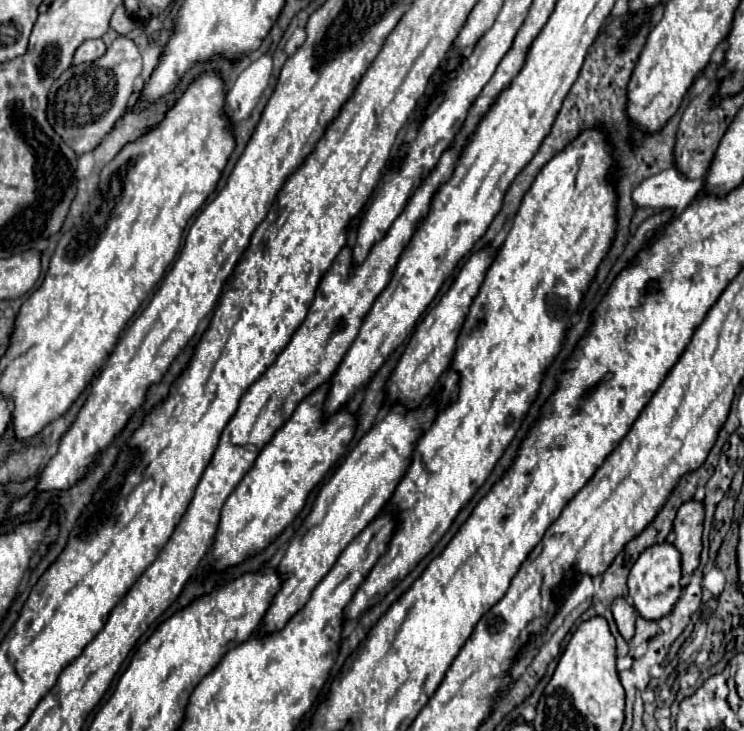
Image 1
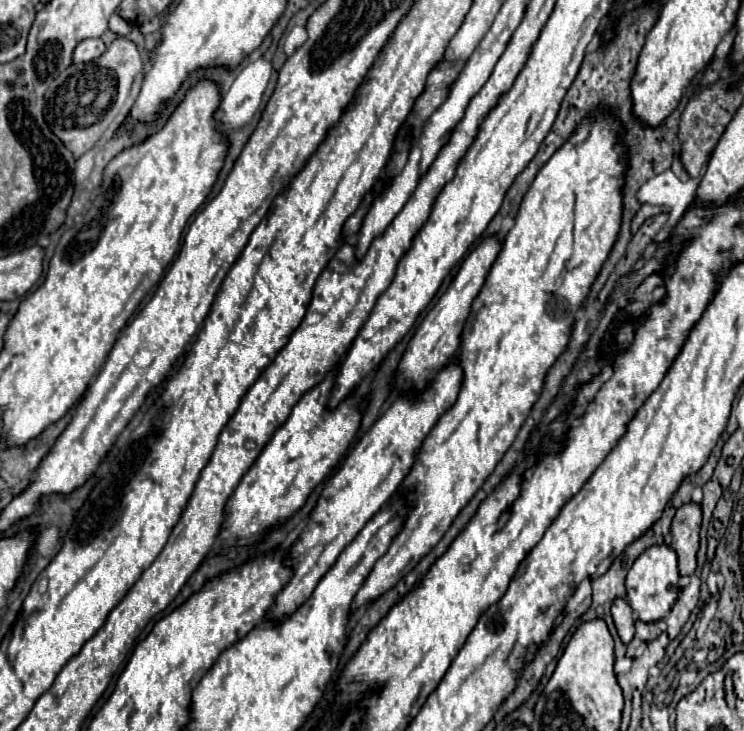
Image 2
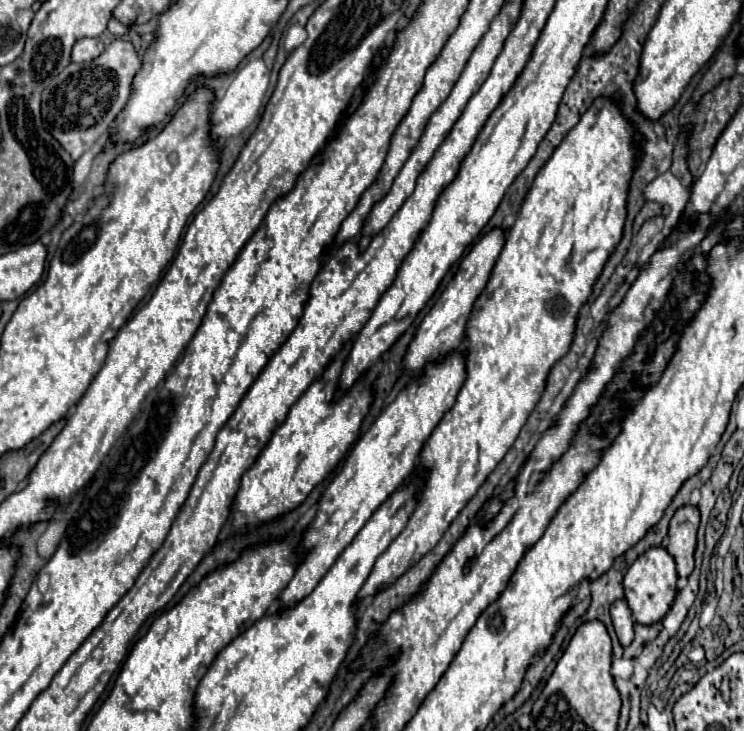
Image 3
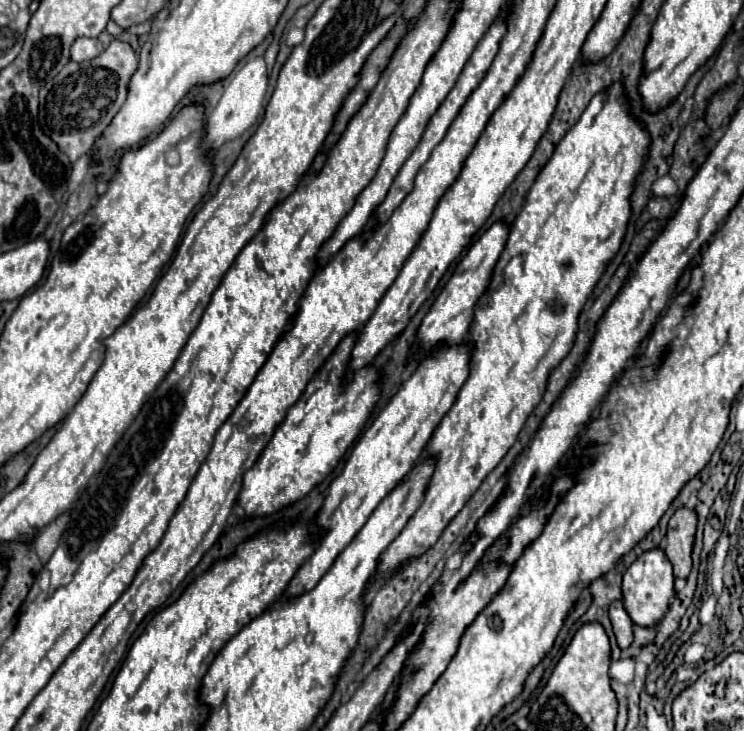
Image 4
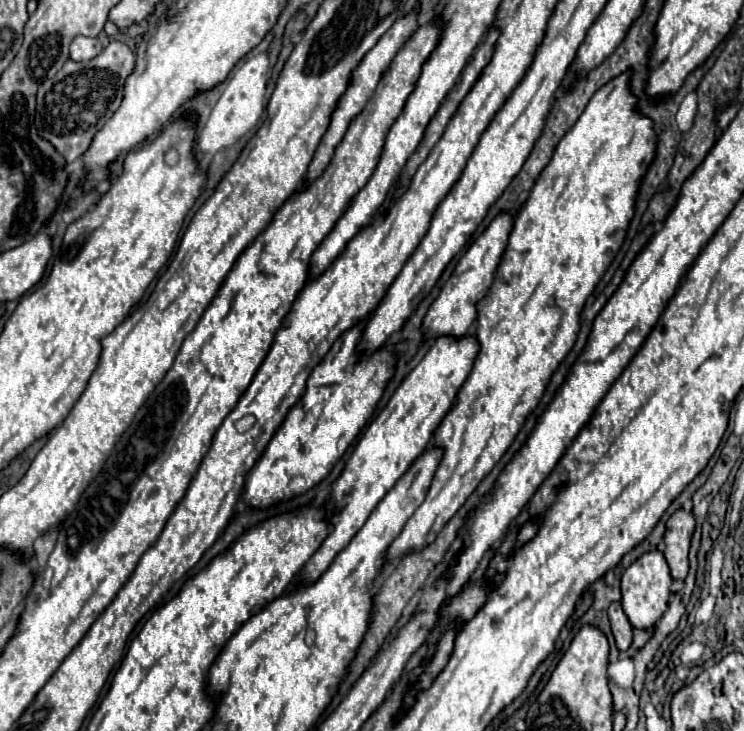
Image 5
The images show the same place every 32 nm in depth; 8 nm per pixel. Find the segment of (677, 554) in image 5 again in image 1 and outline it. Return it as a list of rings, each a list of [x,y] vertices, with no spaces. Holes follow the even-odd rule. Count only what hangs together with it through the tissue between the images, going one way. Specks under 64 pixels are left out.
[[[698,500],[684,502],[674,520],[674,546],[682,552],[682,572],[690,576],[700,564],[704,530],[704,504]]]

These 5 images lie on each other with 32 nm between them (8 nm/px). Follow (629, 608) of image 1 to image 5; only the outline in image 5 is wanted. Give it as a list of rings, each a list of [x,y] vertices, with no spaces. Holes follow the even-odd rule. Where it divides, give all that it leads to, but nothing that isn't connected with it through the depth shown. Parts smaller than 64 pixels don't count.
[[[612,602],[608,608],[608,618],[612,624],[612,634],[616,638],[616,646],[620,650],[628,650],[632,644],[632,624],[628,622],[628,616],[624,614],[620,602]]]

